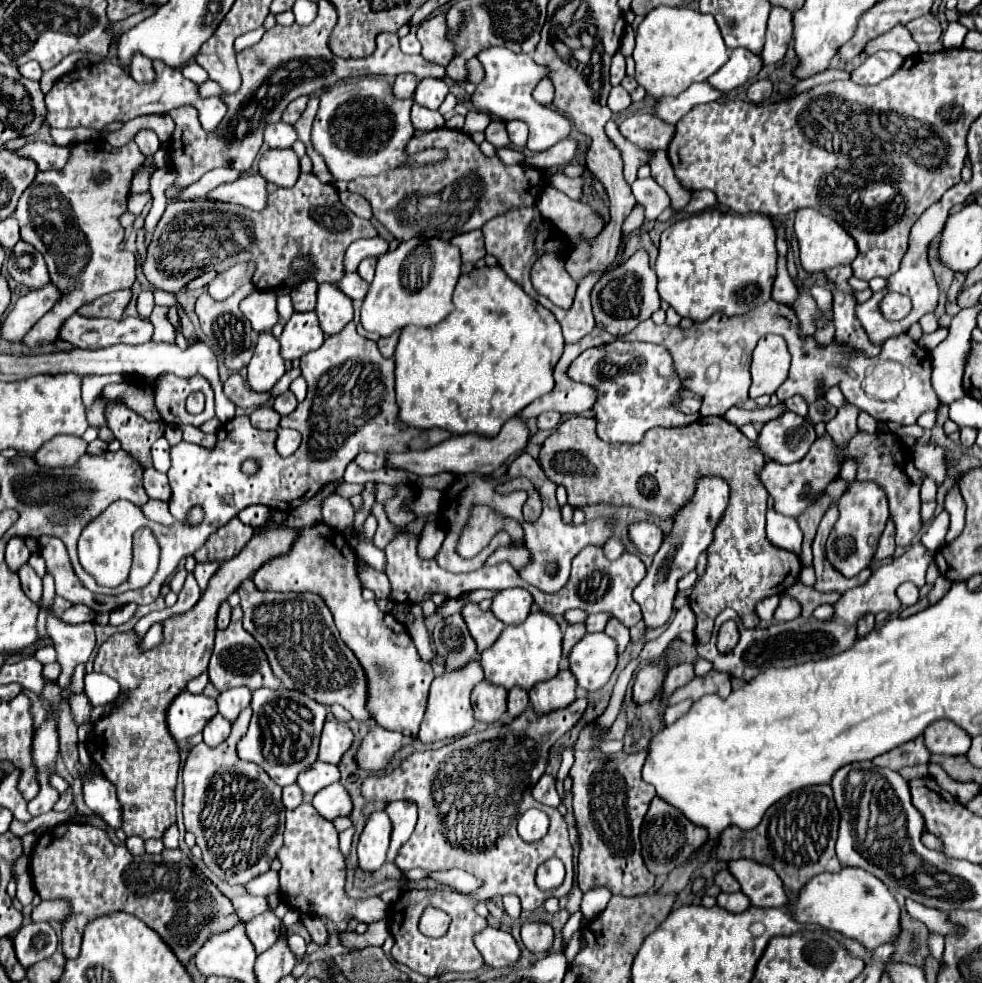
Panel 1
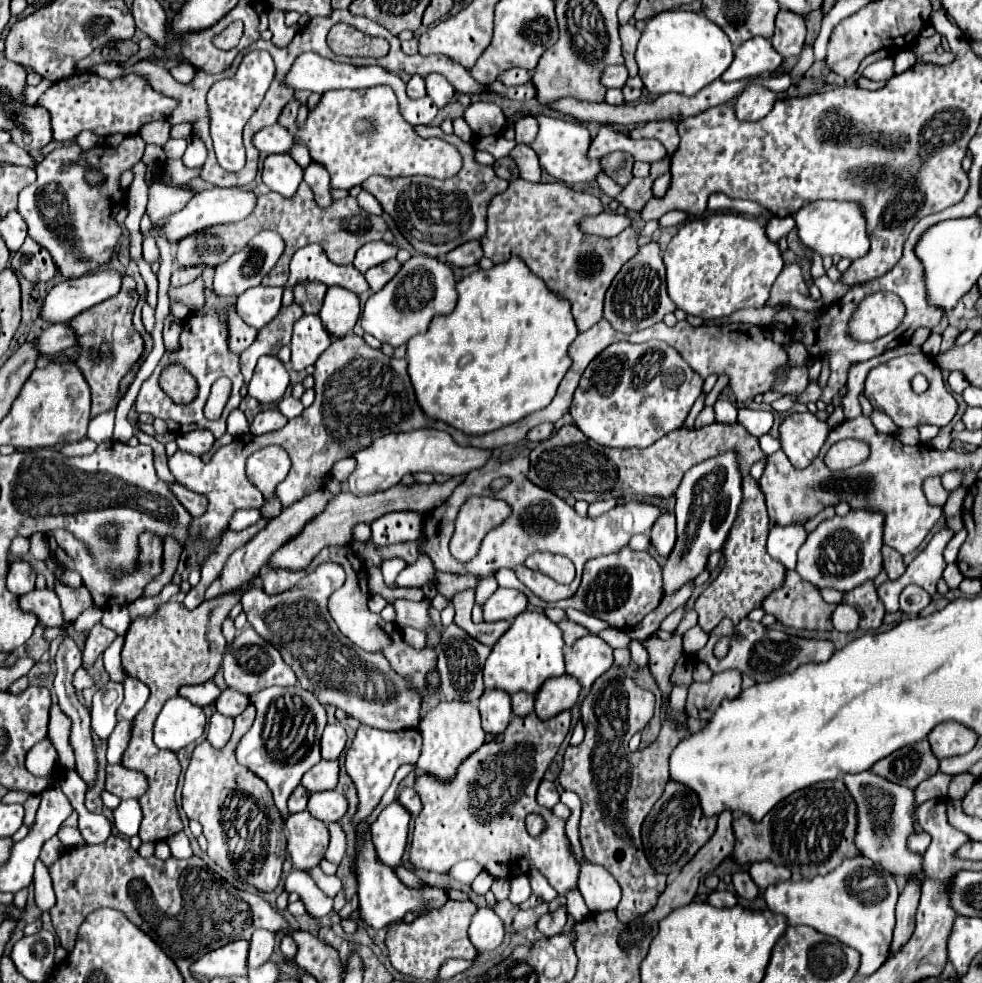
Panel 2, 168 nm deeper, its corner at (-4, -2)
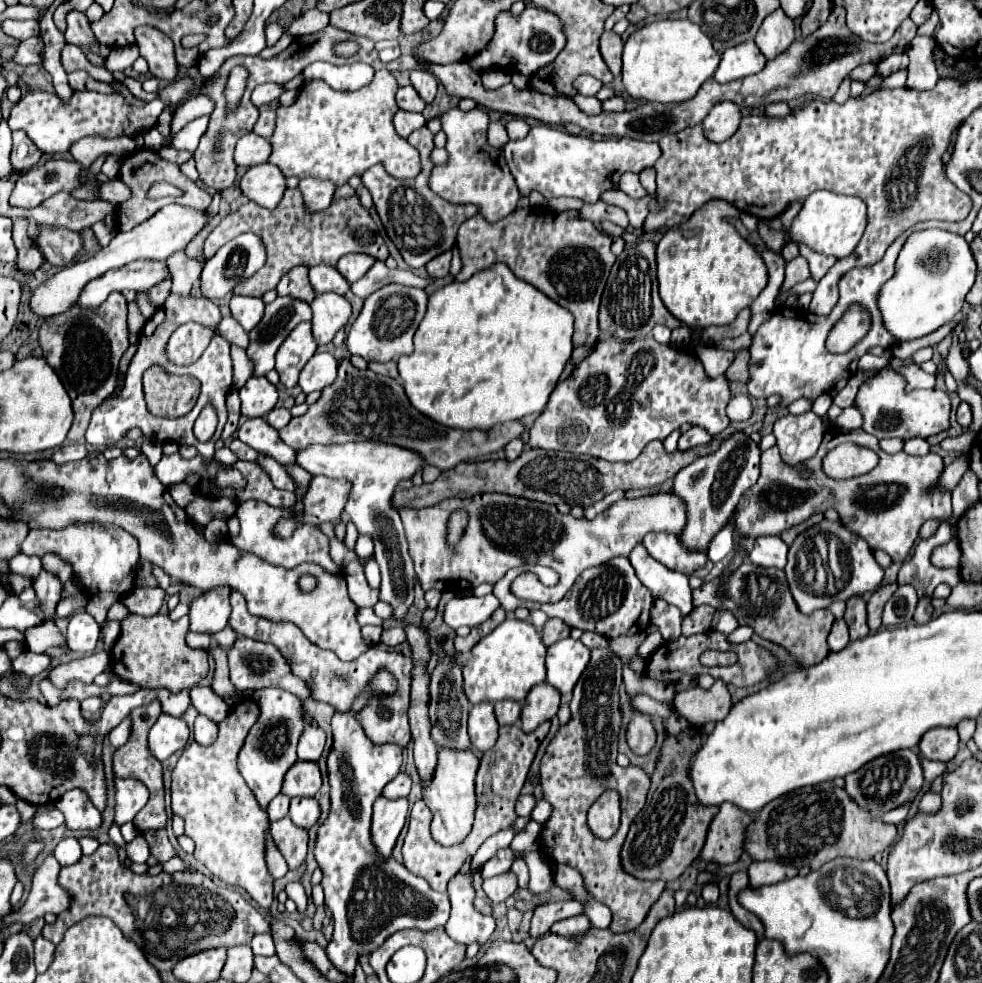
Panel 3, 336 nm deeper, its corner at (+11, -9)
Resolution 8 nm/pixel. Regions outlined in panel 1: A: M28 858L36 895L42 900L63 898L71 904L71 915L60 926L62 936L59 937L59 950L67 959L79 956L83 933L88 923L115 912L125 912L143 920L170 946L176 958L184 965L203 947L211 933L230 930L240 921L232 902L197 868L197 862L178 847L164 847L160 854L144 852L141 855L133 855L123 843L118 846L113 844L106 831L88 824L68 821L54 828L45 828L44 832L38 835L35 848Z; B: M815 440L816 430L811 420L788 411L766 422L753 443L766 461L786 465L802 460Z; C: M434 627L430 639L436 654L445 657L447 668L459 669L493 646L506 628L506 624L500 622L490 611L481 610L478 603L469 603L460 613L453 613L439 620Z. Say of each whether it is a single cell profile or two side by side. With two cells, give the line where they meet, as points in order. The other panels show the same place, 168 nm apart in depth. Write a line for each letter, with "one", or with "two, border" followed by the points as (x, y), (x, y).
A: one
B: one
C: two, border (460, 613), (472, 637), (478, 655)

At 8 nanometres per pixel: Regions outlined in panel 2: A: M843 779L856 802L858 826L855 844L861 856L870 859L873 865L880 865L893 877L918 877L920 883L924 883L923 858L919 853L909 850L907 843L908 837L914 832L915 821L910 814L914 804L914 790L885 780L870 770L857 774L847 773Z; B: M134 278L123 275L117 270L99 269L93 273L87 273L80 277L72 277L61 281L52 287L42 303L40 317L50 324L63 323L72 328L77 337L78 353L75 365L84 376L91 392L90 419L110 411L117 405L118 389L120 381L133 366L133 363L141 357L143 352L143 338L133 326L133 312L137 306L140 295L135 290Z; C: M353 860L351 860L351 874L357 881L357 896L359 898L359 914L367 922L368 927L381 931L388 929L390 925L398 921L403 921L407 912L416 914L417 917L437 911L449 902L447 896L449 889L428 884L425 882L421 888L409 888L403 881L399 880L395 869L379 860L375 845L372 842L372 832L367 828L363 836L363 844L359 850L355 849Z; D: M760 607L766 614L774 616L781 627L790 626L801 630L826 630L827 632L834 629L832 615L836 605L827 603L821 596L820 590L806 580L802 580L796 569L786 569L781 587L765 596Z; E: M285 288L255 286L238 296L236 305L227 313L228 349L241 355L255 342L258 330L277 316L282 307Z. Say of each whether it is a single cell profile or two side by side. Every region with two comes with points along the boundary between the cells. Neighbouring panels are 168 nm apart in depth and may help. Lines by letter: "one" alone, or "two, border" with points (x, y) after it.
A: one
B: two, border (124, 275), (121, 279), (120, 289), (115, 295), (81, 311), (65, 322)
C: one
D: one
E: two, border (235, 306), (238, 315), (257, 330)

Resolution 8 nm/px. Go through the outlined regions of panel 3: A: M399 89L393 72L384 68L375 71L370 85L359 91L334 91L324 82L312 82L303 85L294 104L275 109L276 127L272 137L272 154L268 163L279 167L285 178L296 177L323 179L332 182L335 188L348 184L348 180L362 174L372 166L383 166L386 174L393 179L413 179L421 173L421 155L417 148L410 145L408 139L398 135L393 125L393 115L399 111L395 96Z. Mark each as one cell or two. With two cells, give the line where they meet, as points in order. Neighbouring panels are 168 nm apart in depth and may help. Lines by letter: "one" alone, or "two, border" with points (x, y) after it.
A: one

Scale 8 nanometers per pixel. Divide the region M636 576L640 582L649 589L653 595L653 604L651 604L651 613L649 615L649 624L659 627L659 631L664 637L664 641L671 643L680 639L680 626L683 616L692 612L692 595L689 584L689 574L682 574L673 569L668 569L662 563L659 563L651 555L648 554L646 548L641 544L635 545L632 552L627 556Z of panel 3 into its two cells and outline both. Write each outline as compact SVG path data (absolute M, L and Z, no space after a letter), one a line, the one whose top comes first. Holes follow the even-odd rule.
M641 544L635 545L627 556L640 582L649 589L654 599L678 607L683 616L692 612L692 595L689 574L668 569L648 554Z
M654 599L651 604L649 624L659 627L659 631L664 637L664 641L671 643L680 639L680 626L683 615L678 607L664 602L664 600Z

